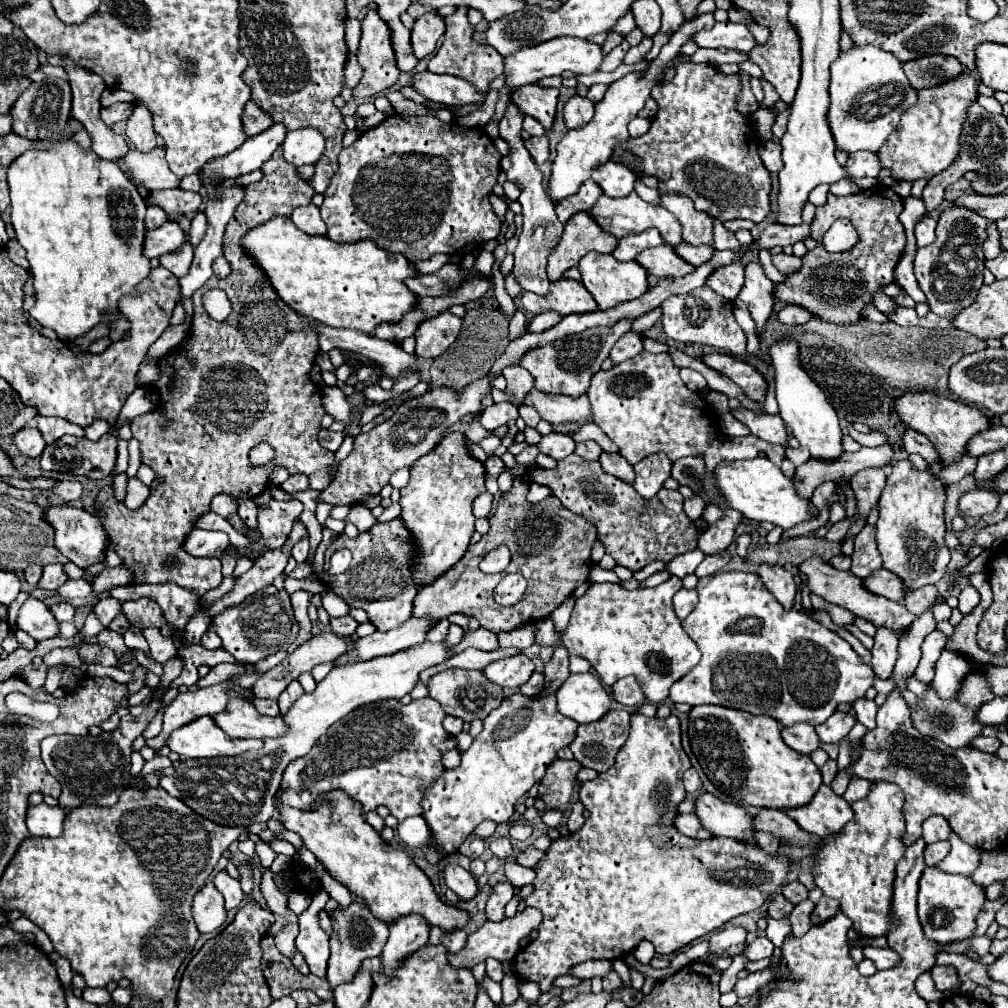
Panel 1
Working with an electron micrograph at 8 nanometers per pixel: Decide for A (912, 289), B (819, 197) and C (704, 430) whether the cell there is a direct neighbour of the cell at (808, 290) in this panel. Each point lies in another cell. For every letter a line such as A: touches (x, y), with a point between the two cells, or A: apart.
A: touches (899, 259)
B: touches (825, 202)
C: apart

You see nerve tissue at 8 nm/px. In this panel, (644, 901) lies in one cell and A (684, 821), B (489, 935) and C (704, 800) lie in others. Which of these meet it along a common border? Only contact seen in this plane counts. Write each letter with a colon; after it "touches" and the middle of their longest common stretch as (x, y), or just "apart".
A: touches (685, 834)
B: touches (541, 912)
C: touches (734, 838)

